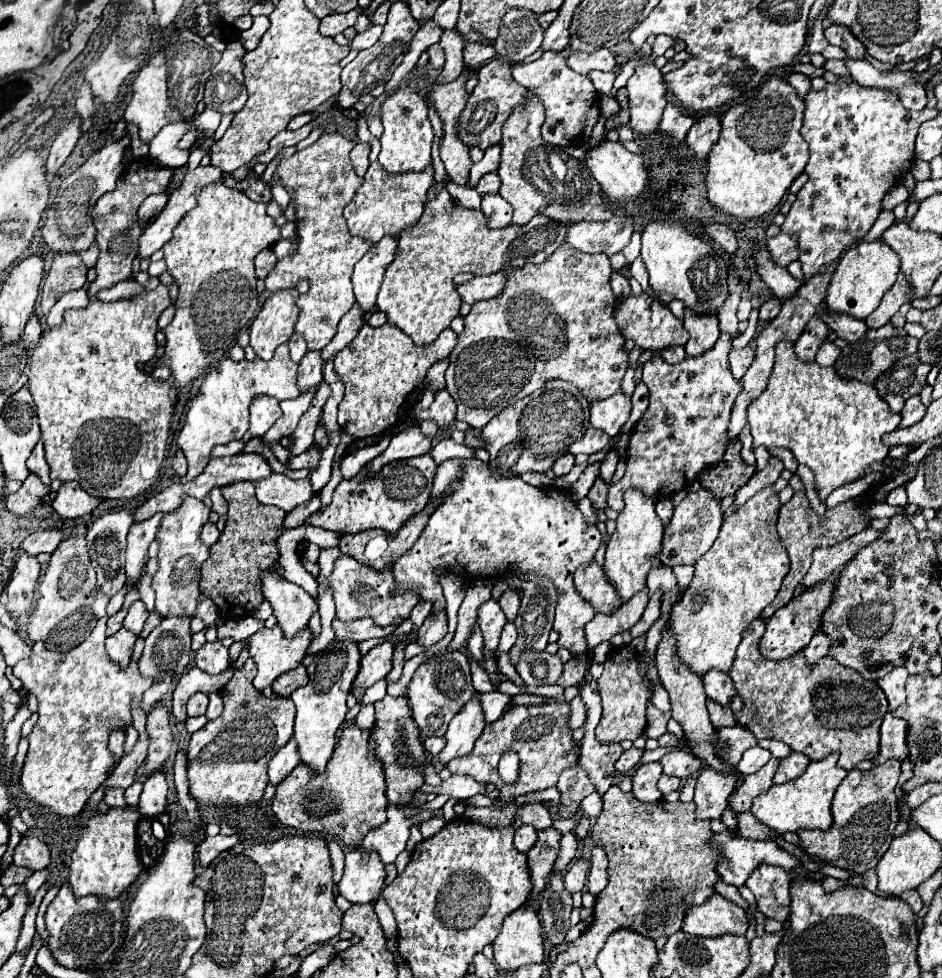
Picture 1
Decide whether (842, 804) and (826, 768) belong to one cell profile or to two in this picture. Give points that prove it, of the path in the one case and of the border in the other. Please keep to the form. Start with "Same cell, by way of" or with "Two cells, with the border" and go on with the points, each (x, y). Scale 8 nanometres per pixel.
Two cells, with the border (796, 833), (804, 828), (825, 831), (830, 828), (832, 825), (832, 800), (838, 786), (848, 775), (848, 771)

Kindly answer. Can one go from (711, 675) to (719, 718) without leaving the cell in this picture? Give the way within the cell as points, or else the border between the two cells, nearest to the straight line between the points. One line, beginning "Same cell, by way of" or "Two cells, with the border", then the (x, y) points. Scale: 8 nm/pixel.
Two cells, with the border (707, 699), (715, 700), (716, 702), (718, 702), (718, 704), (722, 704), (722, 706), (730, 707), (733, 710), (733, 713)

